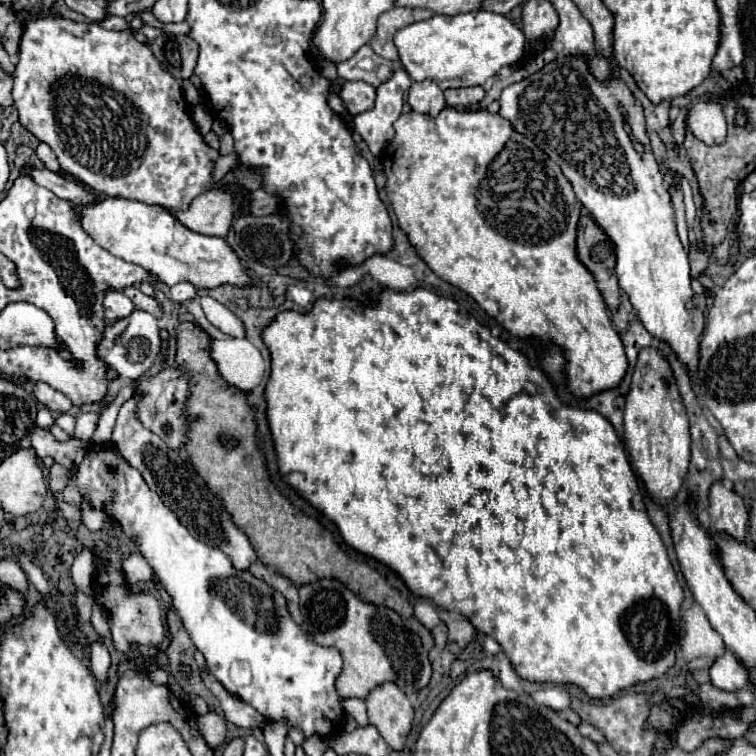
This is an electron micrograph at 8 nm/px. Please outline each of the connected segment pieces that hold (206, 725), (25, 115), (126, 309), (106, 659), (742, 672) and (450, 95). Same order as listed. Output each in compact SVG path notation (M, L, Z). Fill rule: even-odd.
M208 712L198 718L200 734L208 742L210 748L218 748L220 744L226 742L226 722L224 716L218 712Z
M38 16L34 20L26 20L24 22L18 56L20 56L20 60L18 60L16 70L14 70L12 98L14 98L14 104L16 104L18 114L20 114L20 124L32 136L36 136L40 142L46 142L54 150L54 154L58 156L60 168L64 172L72 174L78 182L86 184L88 188L92 188L100 196L130 198L130 200L146 202L146 204L158 204L158 206L164 206L166 210L184 210L184 208L188 208L188 204L198 194L202 194L202 192L212 188L210 176L212 176L212 168L214 168L214 160L218 158L218 152L204 144L202 134L198 132L196 124L188 116L186 100L182 98L180 82L172 74L162 70L160 62L154 58L154 54L148 48L148 44L138 42L128 30L122 30L122 32L118 32L118 30L104 30L98 24L74 22L70 18L64 18L64 16Z
M118 290L104 298L104 316L108 322L118 322L118 318L126 318L126 314L132 314L134 310L136 306Z
M90 644L90 652L92 652L92 672L96 676L96 680L100 684L108 682L108 668L110 668L110 654L106 650L106 646L102 644Z
M726 650L724 656L712 664L710 680L720 690L742 690L750 684L750 668Z
M480 86L474 88L456 88L444 92L448 106L474 106L484 98L484 90Z

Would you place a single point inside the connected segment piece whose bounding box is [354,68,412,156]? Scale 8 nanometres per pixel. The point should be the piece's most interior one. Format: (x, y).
(375, 125)

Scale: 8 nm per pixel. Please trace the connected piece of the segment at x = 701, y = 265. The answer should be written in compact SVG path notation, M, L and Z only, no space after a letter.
M690 250L690 266L692 266L692 276L694 278L704 272L706 264L708 264L708 254L706 252L702 252L702 250L700 252Z

